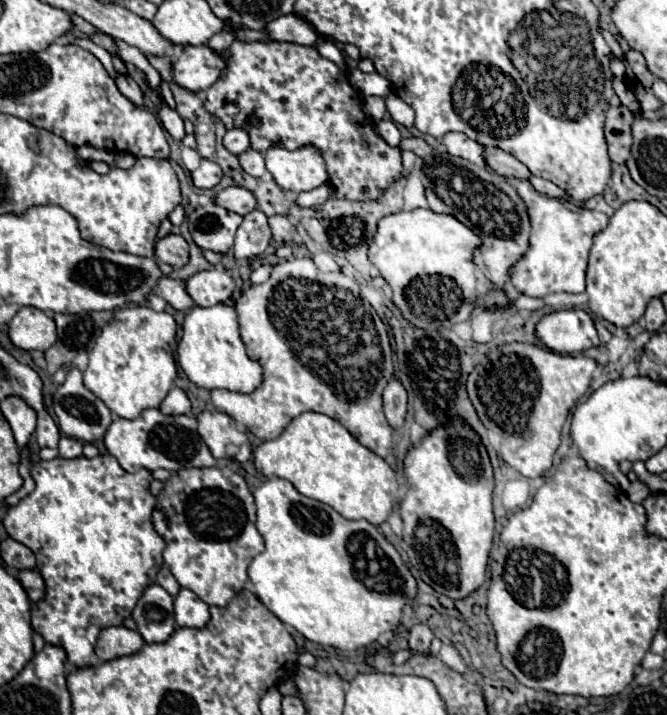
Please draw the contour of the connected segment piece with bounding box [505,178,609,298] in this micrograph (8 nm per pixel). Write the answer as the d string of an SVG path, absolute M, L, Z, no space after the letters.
M505 178L517 194L525 200L525 206L529 208L529 220L531 220L531 236L529 236L529 248L517 264L509 270L509 284L527 296L545 298L553 292L585 292L585 270L587 270L587 258L593 244L593 236L603 230L609 222L607 214L597 210L587 210L561 198L549 198L545 194L539 194L529 180L519 178Z

